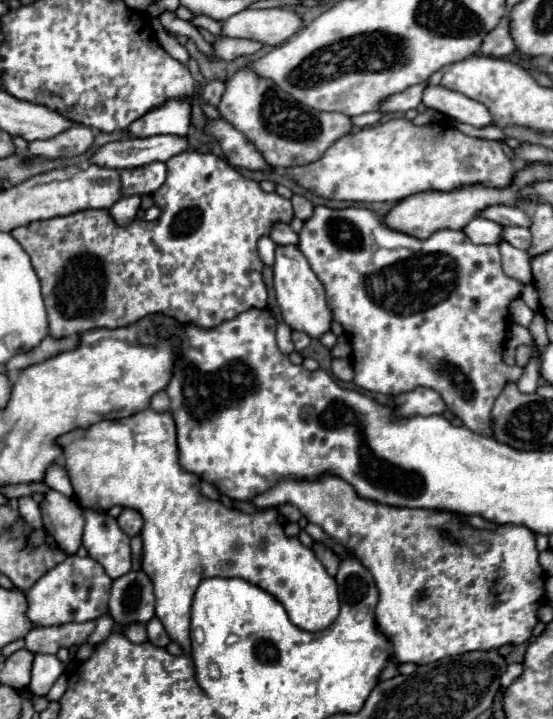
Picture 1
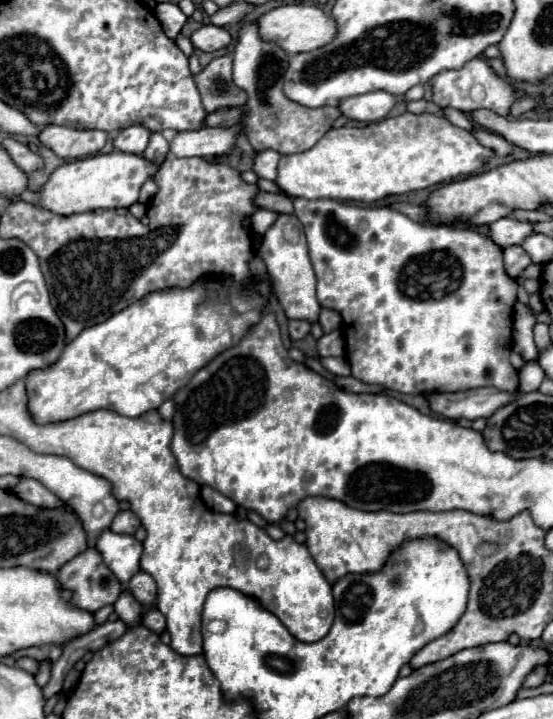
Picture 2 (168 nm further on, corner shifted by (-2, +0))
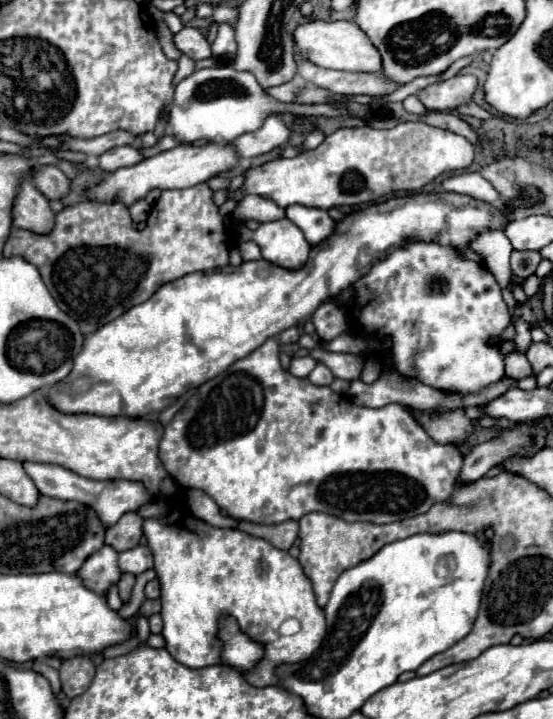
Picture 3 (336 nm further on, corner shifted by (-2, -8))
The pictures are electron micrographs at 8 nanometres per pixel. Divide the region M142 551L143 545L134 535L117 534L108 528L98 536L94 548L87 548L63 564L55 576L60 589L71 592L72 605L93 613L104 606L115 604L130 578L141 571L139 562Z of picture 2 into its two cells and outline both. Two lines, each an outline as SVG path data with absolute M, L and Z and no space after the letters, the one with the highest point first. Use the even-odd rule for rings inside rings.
M108 528L96 539L96 551L121 584L127 585L134 574L141 571L140 557L143 545L134 535L117 534Z
M96 547L87 548L78 554L73 560L63 564L55 574L60 584L60 589L71 592L70 603L80 610L86 612L96 612L104 606L115 604L122 594L124 585L120 583L110 568L104 564L102 555L96 551Z

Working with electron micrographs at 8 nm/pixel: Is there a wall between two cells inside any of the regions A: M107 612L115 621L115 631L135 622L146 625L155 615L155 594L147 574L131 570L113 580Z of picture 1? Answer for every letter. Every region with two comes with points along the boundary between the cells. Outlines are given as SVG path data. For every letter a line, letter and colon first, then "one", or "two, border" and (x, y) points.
A: one

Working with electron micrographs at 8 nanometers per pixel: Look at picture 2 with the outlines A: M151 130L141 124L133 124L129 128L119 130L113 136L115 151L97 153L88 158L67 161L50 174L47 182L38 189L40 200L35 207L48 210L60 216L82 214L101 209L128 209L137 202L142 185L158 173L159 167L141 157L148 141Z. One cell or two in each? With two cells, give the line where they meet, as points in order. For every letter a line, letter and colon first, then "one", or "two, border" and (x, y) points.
A: two, border (115, 151), (121, 150), (140, 155)

